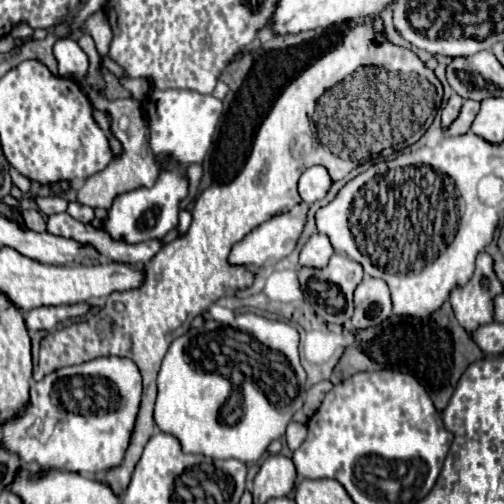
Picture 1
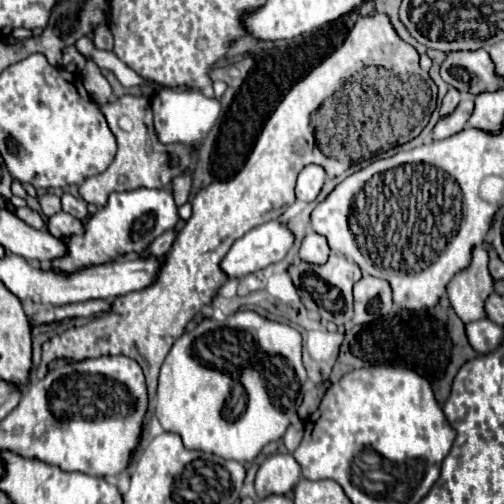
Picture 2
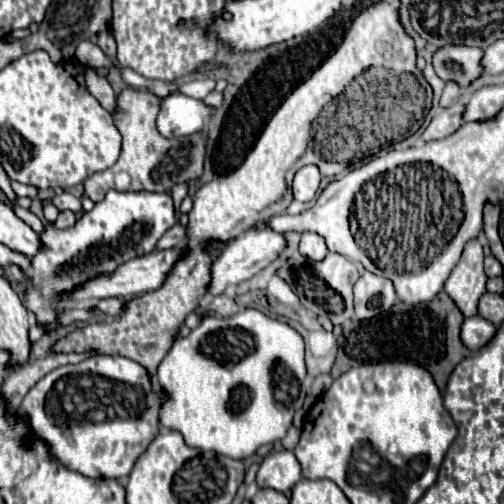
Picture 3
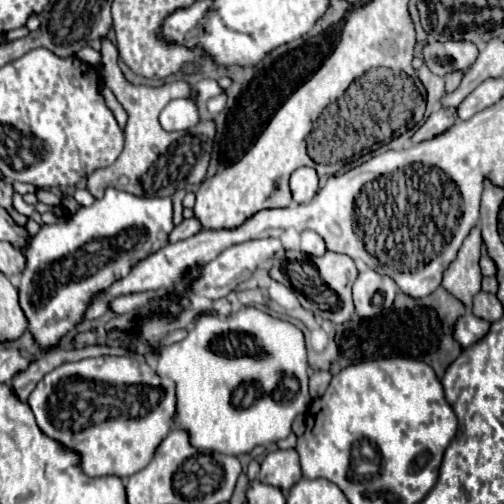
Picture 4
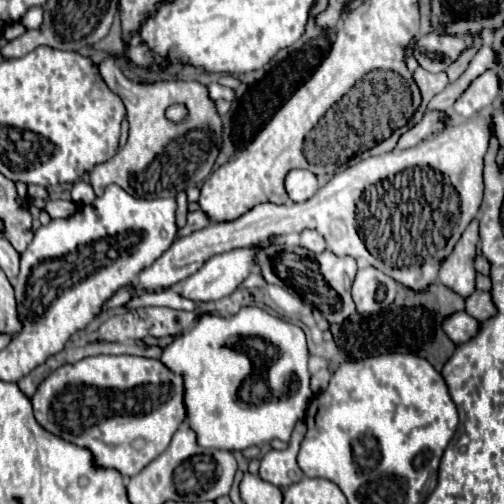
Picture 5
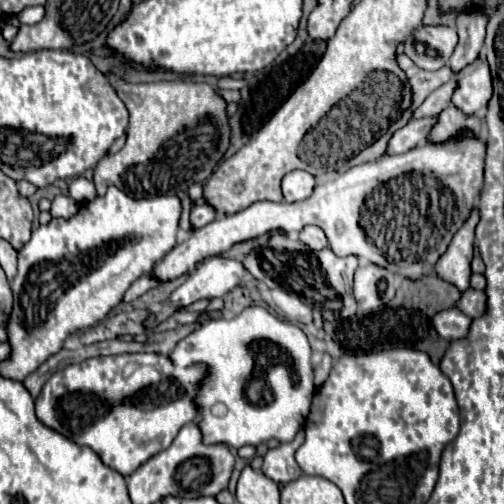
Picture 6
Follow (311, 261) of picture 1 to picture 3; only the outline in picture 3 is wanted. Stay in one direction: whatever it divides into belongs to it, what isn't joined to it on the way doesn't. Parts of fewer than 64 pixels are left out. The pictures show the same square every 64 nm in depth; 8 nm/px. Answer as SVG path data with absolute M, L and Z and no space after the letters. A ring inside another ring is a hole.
M304 232L300 238L300 254L310 260L322 260L328 254L324 238L316 232Z

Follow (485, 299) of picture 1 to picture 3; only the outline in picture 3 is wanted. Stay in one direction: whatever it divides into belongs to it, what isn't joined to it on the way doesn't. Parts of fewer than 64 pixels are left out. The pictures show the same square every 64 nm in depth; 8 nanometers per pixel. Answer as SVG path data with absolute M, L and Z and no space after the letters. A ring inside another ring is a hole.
M478 238L466 242L460 262L454 266L450 278L444 284L444 290L460 306L464 316L476 314L478 298L486 292L486 278L482 268L484 252Z

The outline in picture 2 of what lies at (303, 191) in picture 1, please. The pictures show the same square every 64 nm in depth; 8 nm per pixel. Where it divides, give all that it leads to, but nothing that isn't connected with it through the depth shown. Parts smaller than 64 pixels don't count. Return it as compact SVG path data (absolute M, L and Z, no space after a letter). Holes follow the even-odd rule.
M306 166L296 180L296 198L302 202L316 200L324 180L326 180L326 172L320 166Z

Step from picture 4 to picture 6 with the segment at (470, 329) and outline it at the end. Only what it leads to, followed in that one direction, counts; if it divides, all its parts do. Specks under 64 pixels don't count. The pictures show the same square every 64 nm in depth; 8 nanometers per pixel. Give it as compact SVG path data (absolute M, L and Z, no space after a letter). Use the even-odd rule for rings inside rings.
M448 308L438 312L432 318L432 326L434 330L444 338L444 340L456 340L456 338L464 338L468 332L468 324L470 318L464 316L458 308Z

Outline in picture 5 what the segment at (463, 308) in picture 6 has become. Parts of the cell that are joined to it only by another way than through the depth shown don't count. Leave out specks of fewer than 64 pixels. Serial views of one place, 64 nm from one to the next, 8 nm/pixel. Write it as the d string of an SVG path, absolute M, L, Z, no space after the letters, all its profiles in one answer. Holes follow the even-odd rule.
M474 290L468 298L466 298L466 306L464 312L468 312L472 318L476 320L486 320L488 316L494 316L496 308L492 304L490 292L482 292L482 290Z

